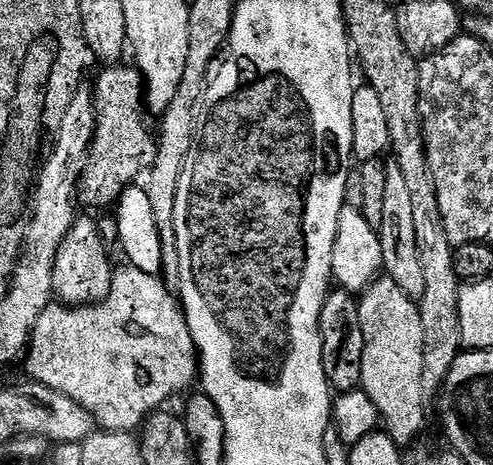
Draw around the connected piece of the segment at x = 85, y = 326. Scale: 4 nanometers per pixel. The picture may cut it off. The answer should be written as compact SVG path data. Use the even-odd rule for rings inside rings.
M130 266L116 267L111 278L111 293L97 304L90 306L68 306L62 302L52 302L41 314L37 326L31 331L31 343L25 353L27 360L27 372L32 381L36 384L44 384L61 394L65 398L73 398L81 407L89 412L94 418L96 425L104 432L130 432L134 433L146 421L152 412L162 409L163 404L170 396L178 392L186 393L191 383L196 383L199 376L199 354L195 351L195 343L191 337L191 331L187 325L187 316L183 312L180 301L168 288L166 283L159 276L145 274L145 270L137 270Z

